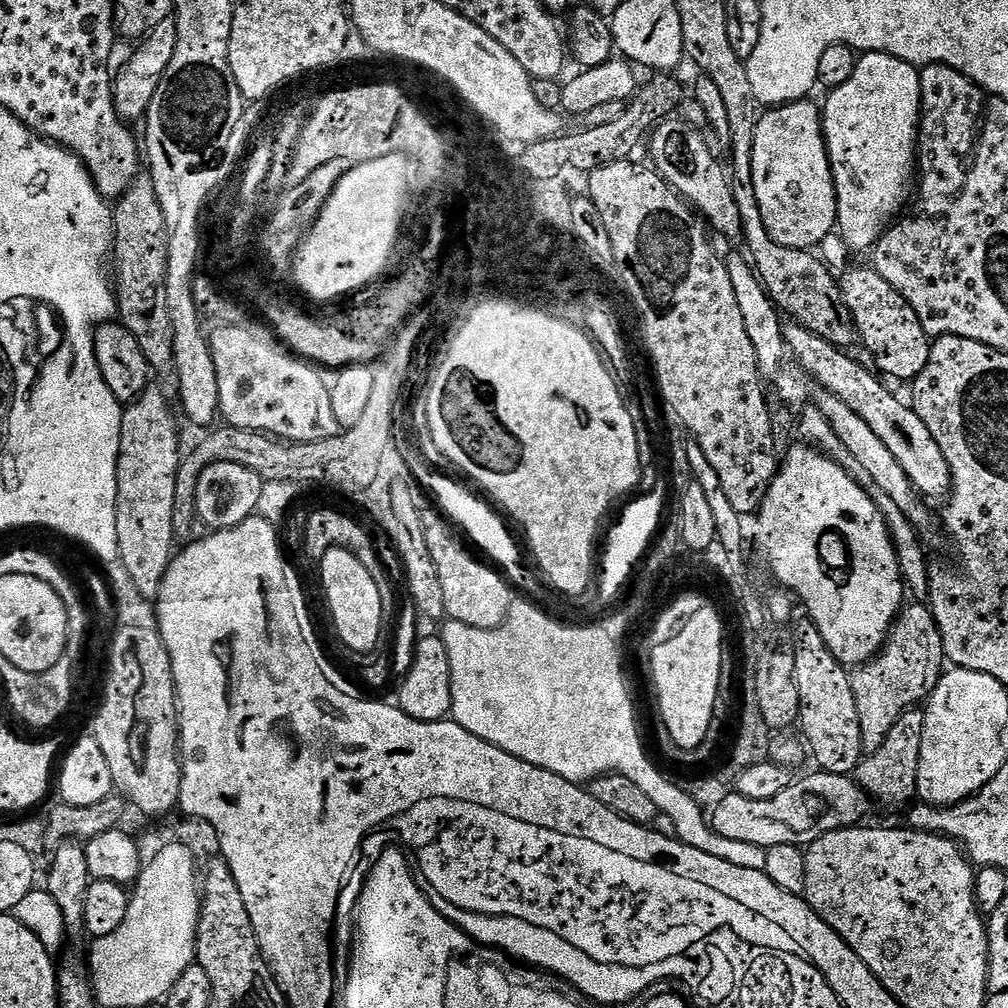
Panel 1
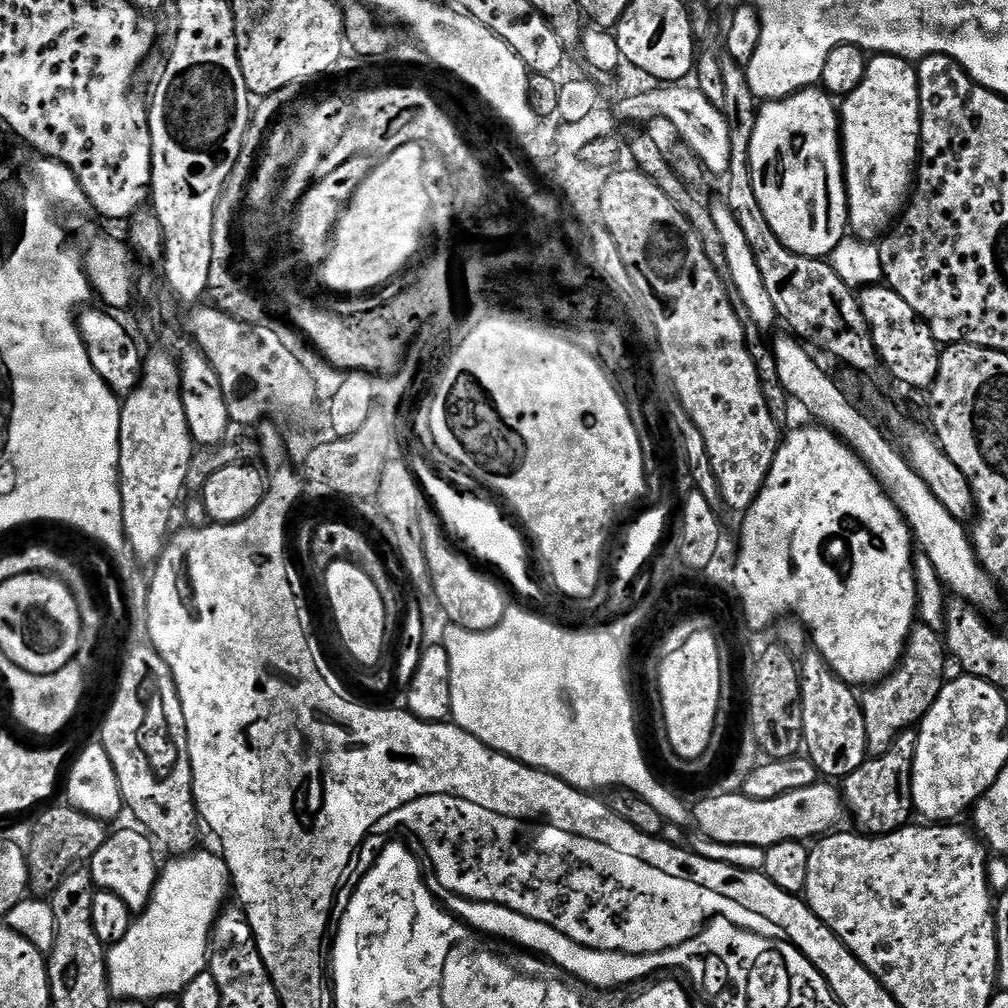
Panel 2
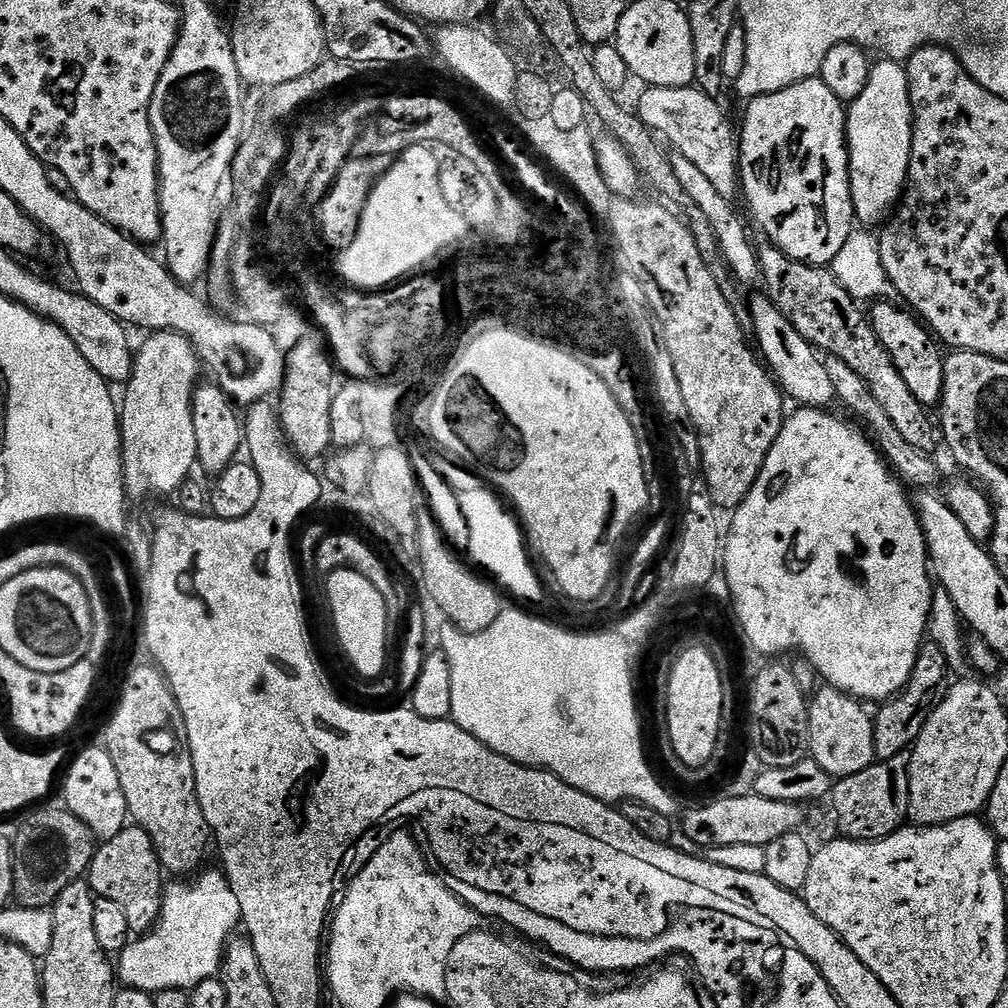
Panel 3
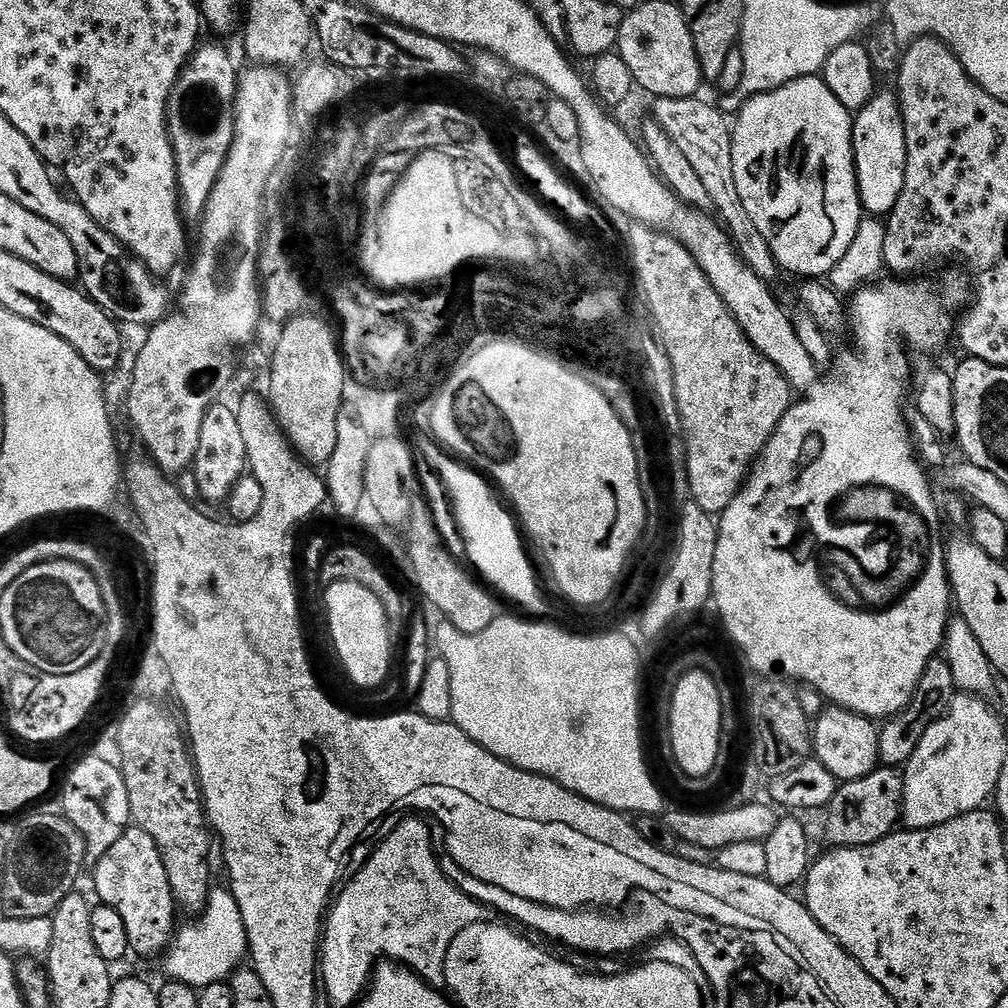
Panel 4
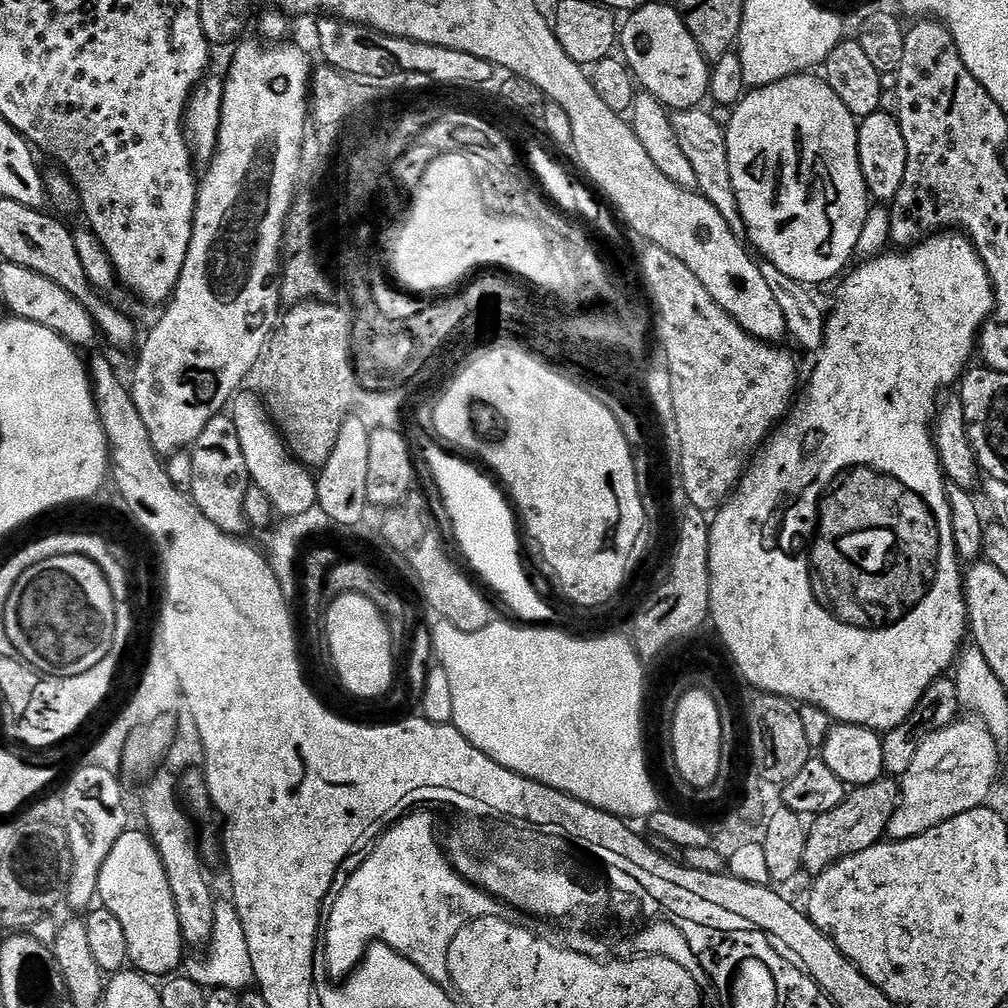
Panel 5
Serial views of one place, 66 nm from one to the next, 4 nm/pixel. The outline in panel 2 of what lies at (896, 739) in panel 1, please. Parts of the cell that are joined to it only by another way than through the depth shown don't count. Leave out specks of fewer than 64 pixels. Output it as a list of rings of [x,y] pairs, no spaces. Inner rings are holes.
[[[903,732],[886,754],[865,760],[854,774],[843,777],[842,795],[846,801],[850,820],[866,836],[885,836],[897,832],[909,823],[914,816],[912,807],[912,771],[916,753],[916,732]]]

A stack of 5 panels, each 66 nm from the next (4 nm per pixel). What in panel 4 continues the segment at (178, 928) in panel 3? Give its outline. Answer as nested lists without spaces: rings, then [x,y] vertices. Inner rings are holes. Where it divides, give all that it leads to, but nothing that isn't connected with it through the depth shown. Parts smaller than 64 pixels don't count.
[[[213,887],[203,912],[173,935],[172,943],[163,953],[164,972],[169,981],[186,983],[194,989],[202,989],[214,982],[225,982],[237,968],[245,963],[248,951],[246,922],[242,922],[242,910],[227,887]]]

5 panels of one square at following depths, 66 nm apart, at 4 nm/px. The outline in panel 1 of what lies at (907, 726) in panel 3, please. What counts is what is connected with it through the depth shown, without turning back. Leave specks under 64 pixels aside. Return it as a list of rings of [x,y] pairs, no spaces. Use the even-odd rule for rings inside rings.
[[[924,602],[910,604],[896,617],[896,623],[888,631],[888,639],[878,655],[851,673],[865,753],[878,750],[882,742],[886,742],[886,734],[894,730],[894,722],[898,722],[902,714],[927,701],[946,671],[942,634],[932,616],[932,609]]]

